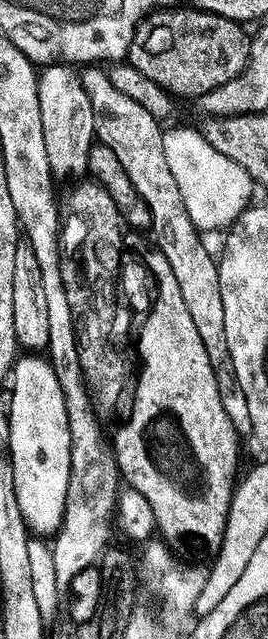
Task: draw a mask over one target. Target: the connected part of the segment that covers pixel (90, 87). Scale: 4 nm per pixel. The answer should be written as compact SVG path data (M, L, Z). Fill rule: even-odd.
M90 65L81 70L80 81L94 111L95 138L112 149L127 170L132 185L147 202L152 213L150 233L153 233L155 248L164 253L172 267L184 305L195 322L196 331L208 352L208 361L215 371L233 370L231 354L224 326L224 303L221 300L217 260L202 243L201 234L188 217L187 203L182 199L178 184L170 171L164 152L163 128L155 117L140 103L121 93L112 85L107 72L99 66Z

